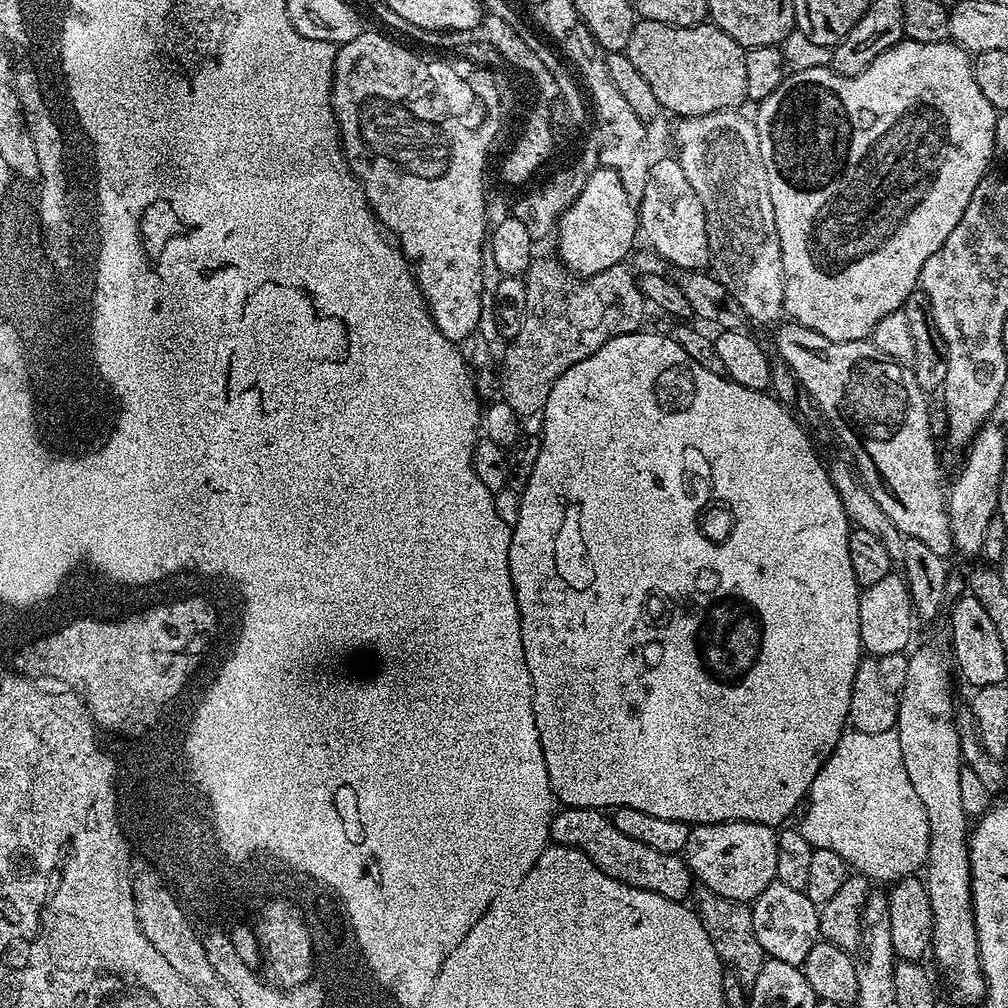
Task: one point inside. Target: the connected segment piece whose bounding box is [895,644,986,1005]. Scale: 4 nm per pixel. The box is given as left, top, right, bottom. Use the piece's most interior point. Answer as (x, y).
(926, 728)

